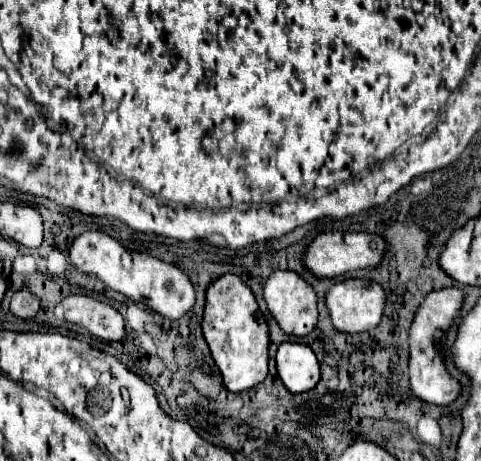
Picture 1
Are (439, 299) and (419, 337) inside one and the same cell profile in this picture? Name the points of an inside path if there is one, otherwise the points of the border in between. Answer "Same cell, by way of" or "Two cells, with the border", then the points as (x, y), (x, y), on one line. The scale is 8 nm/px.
Same cell, by way of (424, 319)

